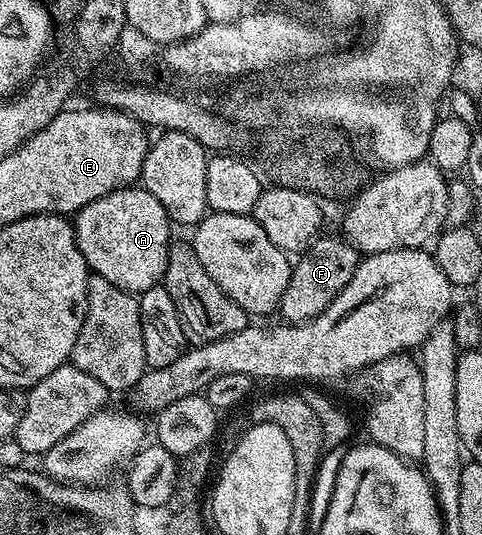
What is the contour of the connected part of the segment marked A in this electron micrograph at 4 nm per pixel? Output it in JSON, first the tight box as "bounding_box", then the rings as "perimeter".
{"bounding_box":[72,186,172,294],"perimeter":[[[131,186],[104,194],[104,198],[96,198],[96,202],[81,208],[72,223],[80,254],[84,254],[93,275],[108,278],[112,286],[135,294],[163,283],[172,243],[172,221],[164,206],[146,188]]]}

